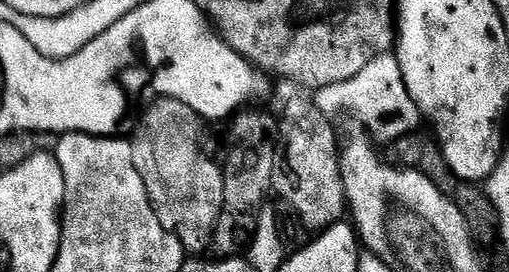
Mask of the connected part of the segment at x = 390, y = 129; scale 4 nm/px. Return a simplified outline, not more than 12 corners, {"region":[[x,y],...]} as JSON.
{"region":[[399,57],[373,58],[318,89],[328,118],[348,112],[372,141],[394,144],[421,124]]}

